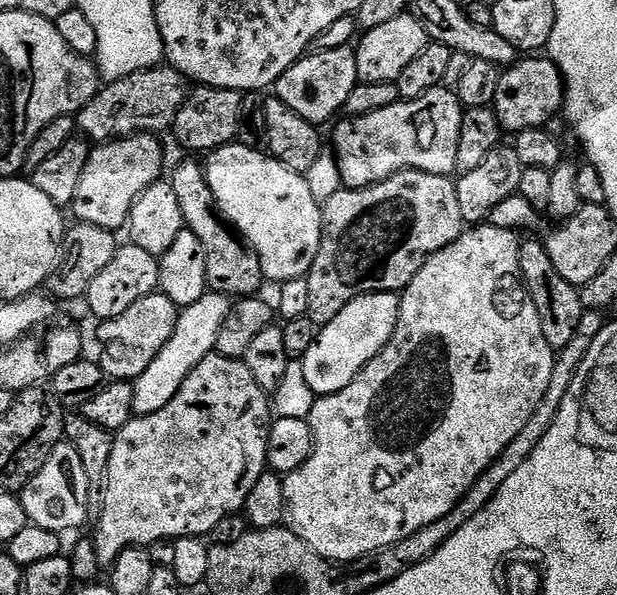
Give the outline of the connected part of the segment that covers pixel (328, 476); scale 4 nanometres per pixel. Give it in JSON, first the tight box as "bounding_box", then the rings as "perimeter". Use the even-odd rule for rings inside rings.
{"bounding_box":[282,224,556,564],"perimeter":[[[478,224],[448,244],[448,248],[436,252],[427,260],[424,268],[416,272],[406,289],[401,291],[398,323],[392,332],[392,340],[388,340],[386,347],[354,377],[348,388],[340,388],[340,392],[335,394],[315,397],[308,419],[314,437],[314,451],[304,464],[300,464],[300,468],[296,468],[296,472],[285,475],[282,487],[286,501],[285,521],[289,530],[300,536],[308,548],[312,548],[326,561],[345,564],[367,558],[378,550],[404,540],[404,536],[412,536],[412,532],[420,532],[420,528],[440,520],[440,516],[448,516],[448,512],[456,508],[468,488],[472,488],[472,484],[476,484],[481,474],[497,460],[500,452],[504,452],[504,448],[508,448],[508,444],[520,436],[524,424],[528,424],[532,412],[536,412],[536,404],[544,400],[544,392],[548,392],[548,380],[552,380],[556,352],[548,340],[544,340],[544,332],[540,332],[540,312],[536,312],[536,304],[522,284],[519,245],[520,238],[515,231]]]}

